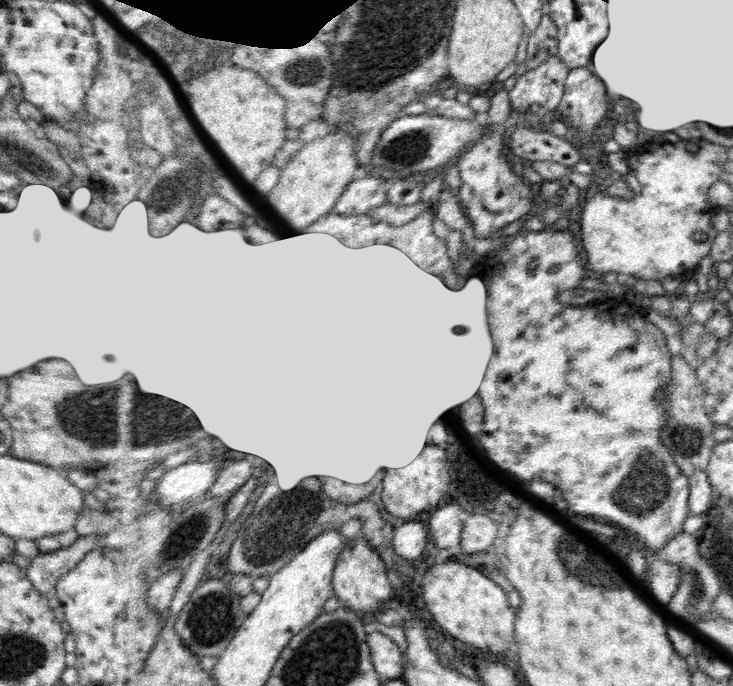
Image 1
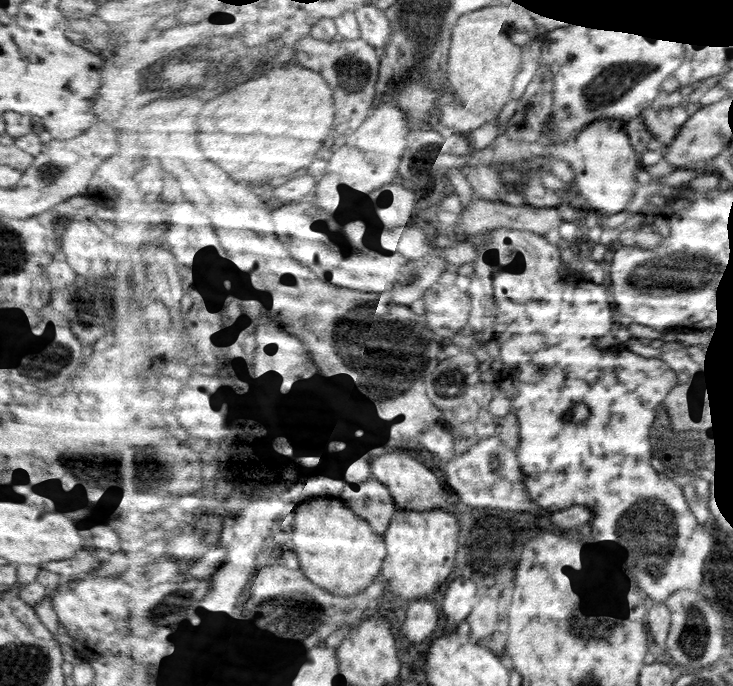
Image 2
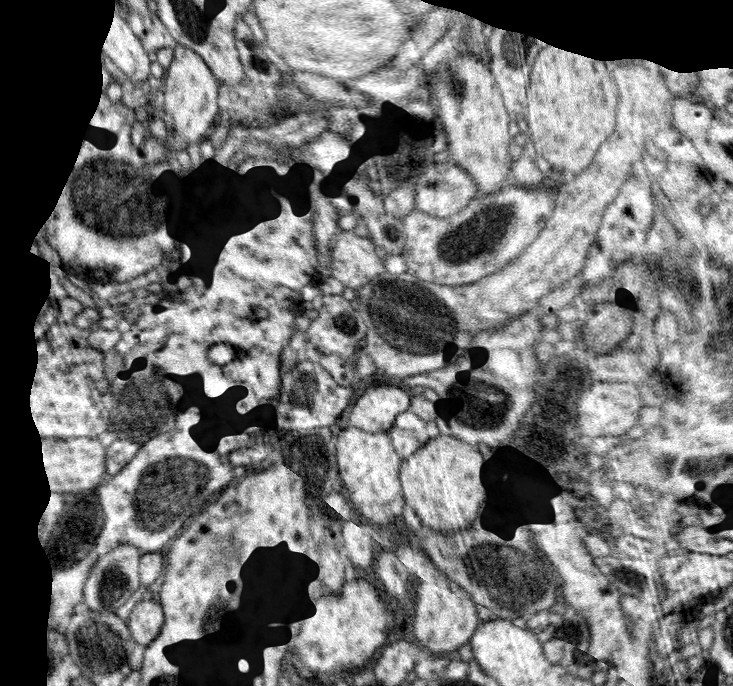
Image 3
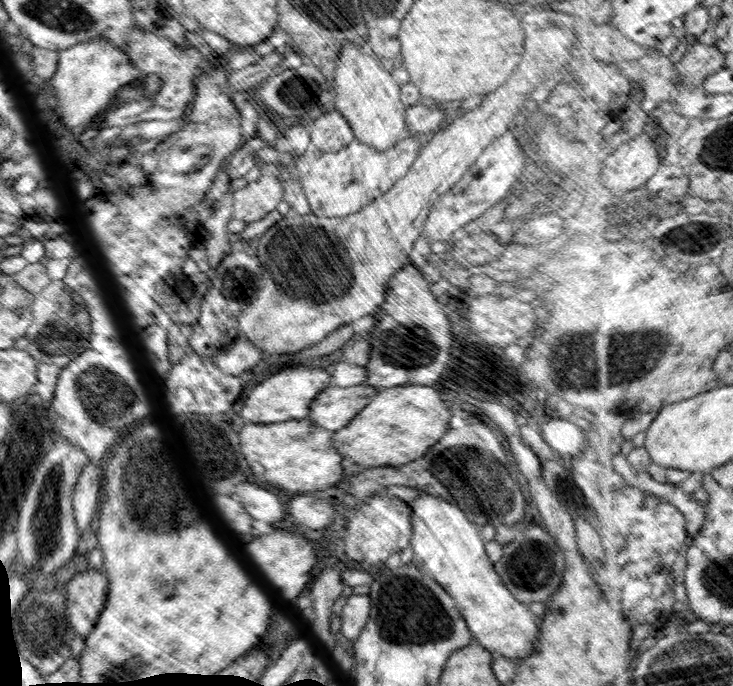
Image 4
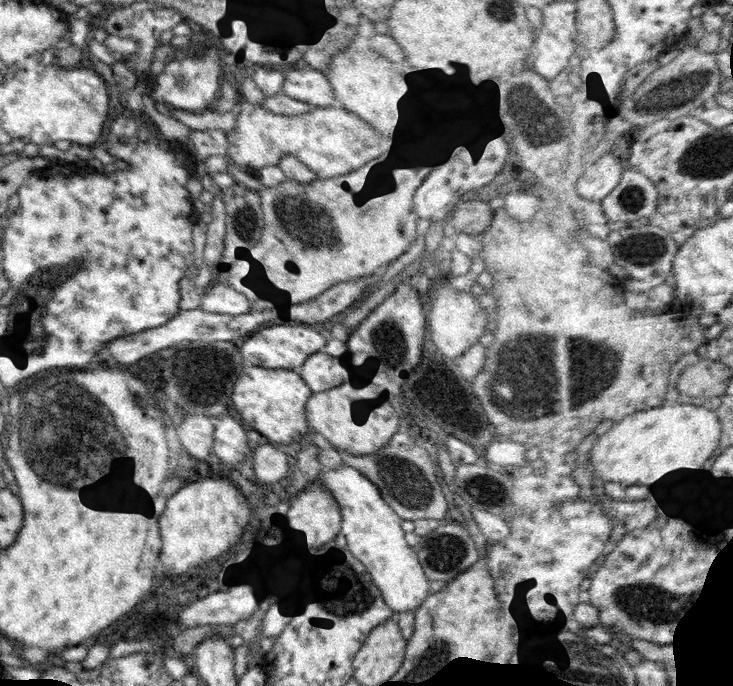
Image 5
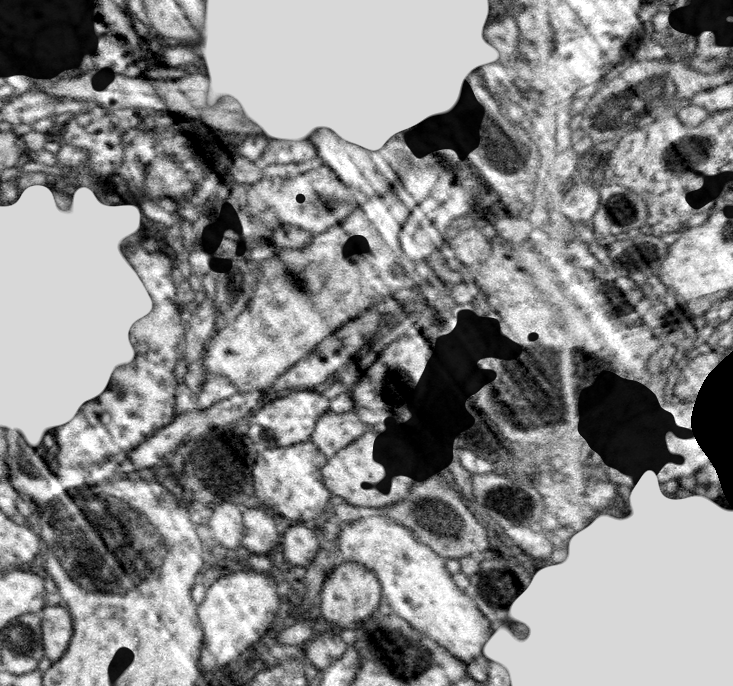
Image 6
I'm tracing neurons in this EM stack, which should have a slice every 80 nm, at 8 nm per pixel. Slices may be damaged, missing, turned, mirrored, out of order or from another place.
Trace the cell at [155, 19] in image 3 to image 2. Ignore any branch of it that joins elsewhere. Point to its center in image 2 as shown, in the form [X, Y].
[664, 125]

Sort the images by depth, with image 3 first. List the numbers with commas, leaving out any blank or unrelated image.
3, 2, 4, 1, 5, 6

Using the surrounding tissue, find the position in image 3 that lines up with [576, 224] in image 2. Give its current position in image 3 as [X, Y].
[216, 148]

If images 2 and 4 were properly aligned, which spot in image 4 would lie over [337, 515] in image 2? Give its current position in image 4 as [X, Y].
[385, 398]

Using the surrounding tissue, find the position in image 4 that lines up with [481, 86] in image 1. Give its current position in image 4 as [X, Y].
[237, 43]

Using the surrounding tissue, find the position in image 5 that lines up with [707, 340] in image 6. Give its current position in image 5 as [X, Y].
[709, 344]

